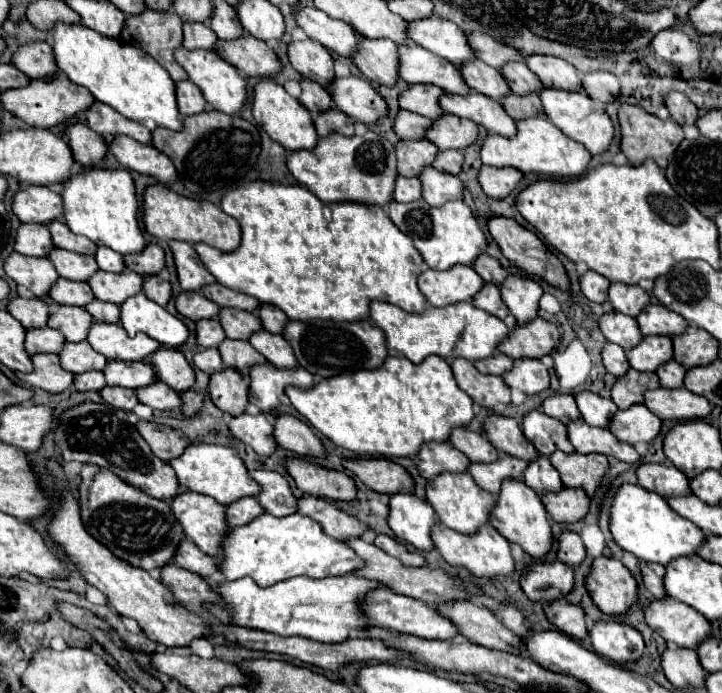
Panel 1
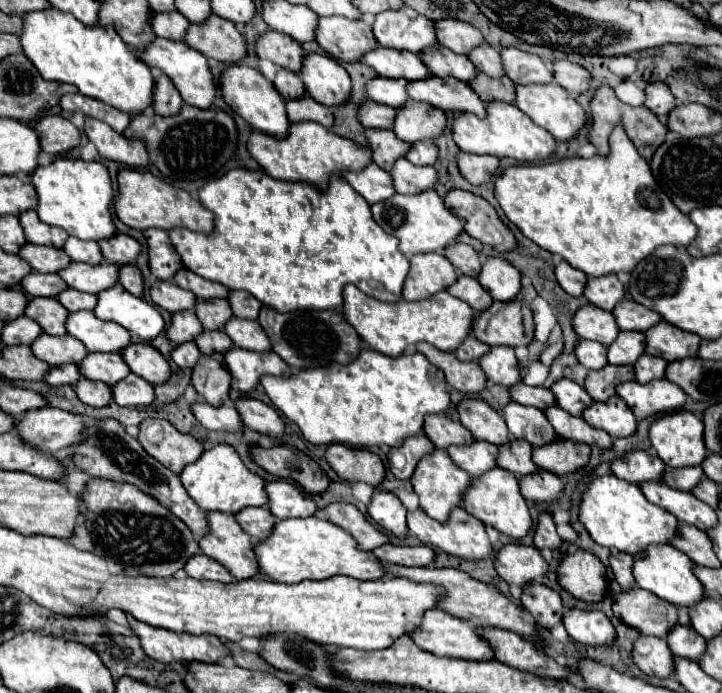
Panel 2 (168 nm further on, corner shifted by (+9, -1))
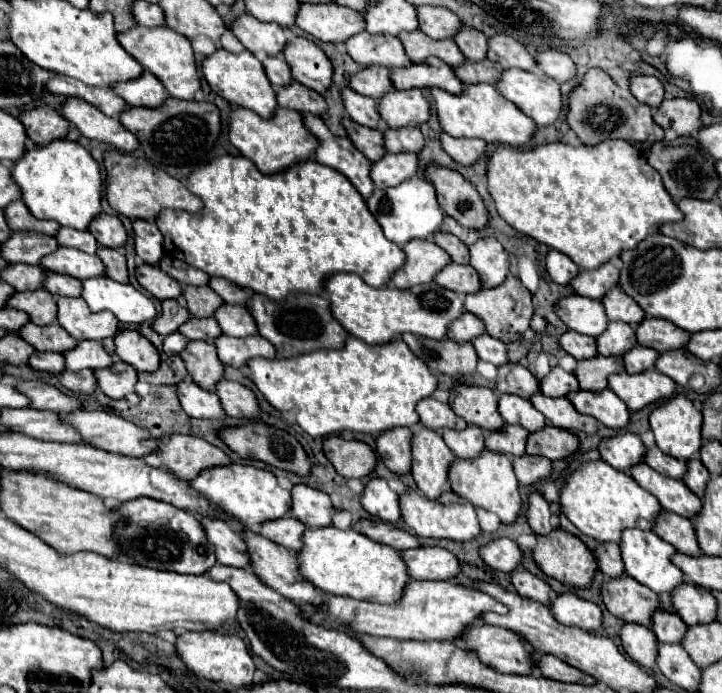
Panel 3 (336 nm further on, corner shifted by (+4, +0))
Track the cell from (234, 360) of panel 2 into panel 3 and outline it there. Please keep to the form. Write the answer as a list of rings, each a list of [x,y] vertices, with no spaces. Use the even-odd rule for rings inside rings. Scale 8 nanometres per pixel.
[[[227,334],[217,336],[215,340],[217,352],[219,352],[219,360],[223,364],[229,364],[233,368],[241,368],[247,364],[249,358],[261,356],[261,358],[275,358],[275,348],[271,346],[271,342],[267,342],[263,336],[255,334],[249,338],[233,338]]]

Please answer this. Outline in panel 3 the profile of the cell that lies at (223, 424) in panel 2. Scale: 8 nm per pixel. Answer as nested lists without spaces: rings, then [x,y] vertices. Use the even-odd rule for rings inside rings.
[[[179,382],[177,384],[177,396],[179,396],[183,410],[191,418],[211,418],[211,420],[225,418],[223,408],[219,408],[217,394],[203,390],[195,382]]]

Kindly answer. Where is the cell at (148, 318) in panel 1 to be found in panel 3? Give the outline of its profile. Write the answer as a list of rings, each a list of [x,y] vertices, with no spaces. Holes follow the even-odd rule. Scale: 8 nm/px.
[[[107,276],[81,280],[81,296],[91,310],[109,310],[121,324],[139,324],[157,316],[157,310],[147,296],[131,284],[121,284]]]

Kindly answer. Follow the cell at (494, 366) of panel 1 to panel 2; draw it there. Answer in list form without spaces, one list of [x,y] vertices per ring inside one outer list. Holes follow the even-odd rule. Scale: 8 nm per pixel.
[[[472,337],[466,343],[462,343],[462,347],[458,347],[456,357],[466,363],[466,361],[480,361],[486,353],[490,353],[490,347],[486,347],[486,343]]]

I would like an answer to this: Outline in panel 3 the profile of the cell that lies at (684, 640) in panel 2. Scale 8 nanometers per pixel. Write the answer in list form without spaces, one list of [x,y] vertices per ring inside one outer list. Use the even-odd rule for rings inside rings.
[[[665,604],[663,610],[657,610],[651,618],[651,630],[655,632],[659,642],[669,642],[669,644],[681,642],[685,628],[687,628],[685,622],[677,614],[673,614],[669,604]]]

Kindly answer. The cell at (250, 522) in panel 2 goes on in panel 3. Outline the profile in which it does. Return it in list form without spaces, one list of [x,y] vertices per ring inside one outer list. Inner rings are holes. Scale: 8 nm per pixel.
[[[293,516],[281,518],[279,522],[267,522],[267,526],[261,528],[261,536],[269,538],[271,542],[285,546],[293,552],[299,552],[303,548],[303,532],[307,530],[307,526],[299,520],[295,520]]]

